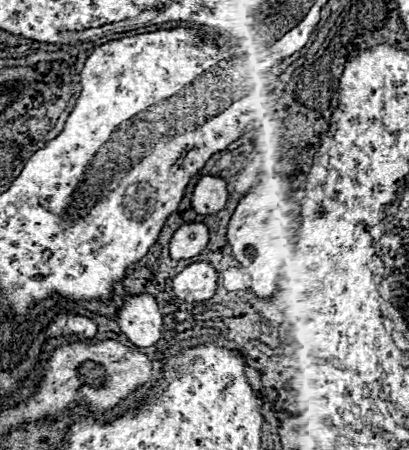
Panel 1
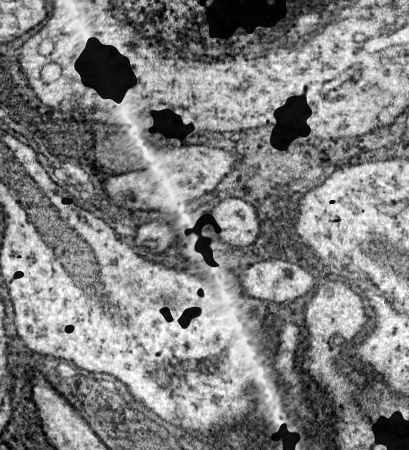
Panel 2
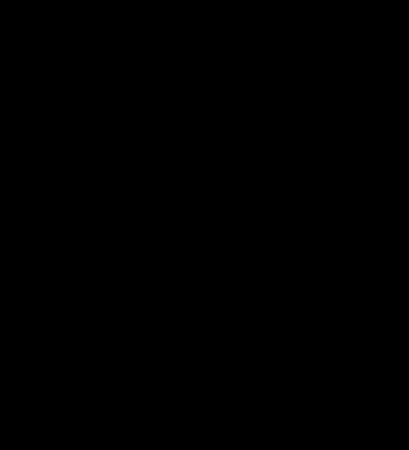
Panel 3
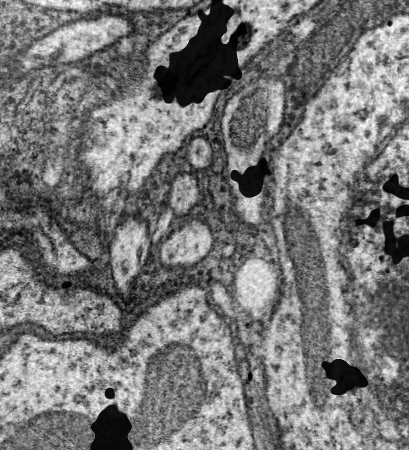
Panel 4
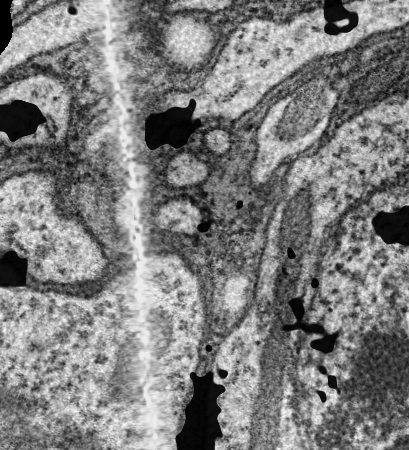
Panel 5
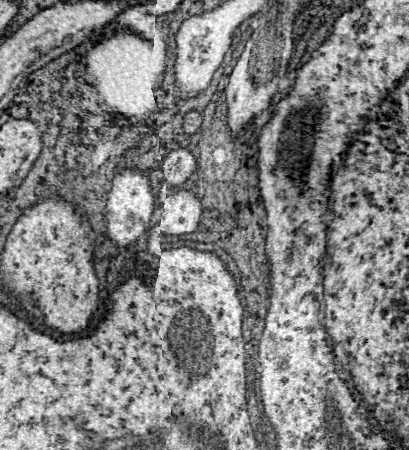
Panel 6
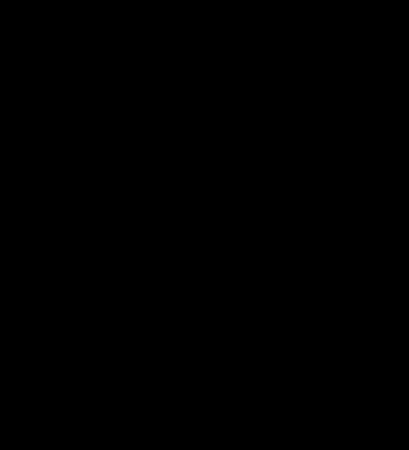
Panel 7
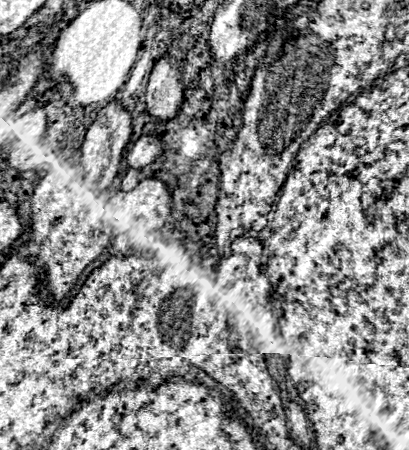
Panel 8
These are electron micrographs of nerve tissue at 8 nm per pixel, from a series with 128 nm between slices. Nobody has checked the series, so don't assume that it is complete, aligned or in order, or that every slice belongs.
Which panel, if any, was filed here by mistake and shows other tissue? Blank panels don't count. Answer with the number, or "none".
none

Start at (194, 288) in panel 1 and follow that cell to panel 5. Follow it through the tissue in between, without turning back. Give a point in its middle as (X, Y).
(182, 217)

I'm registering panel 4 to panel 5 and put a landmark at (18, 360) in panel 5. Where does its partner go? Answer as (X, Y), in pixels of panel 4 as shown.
(64, 394)

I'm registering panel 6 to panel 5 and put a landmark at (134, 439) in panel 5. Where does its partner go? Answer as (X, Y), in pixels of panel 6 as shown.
(207, 432)

